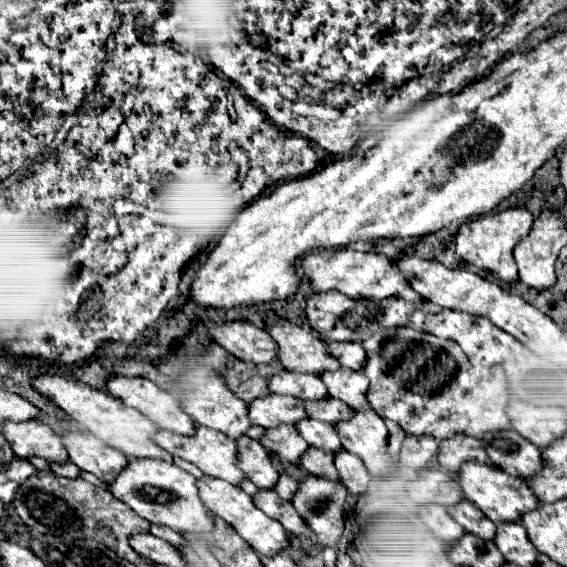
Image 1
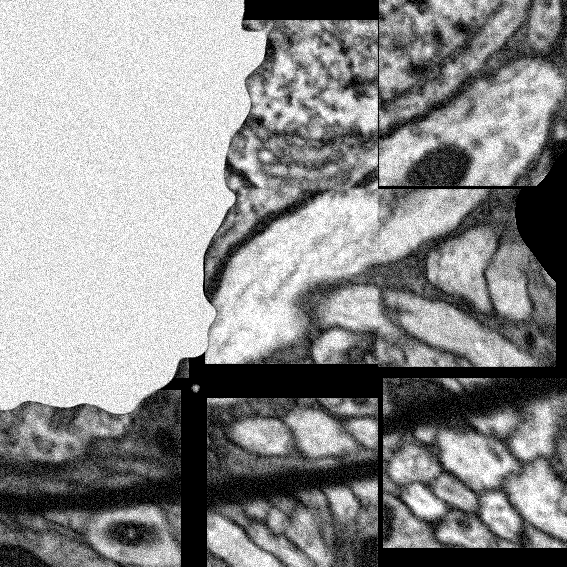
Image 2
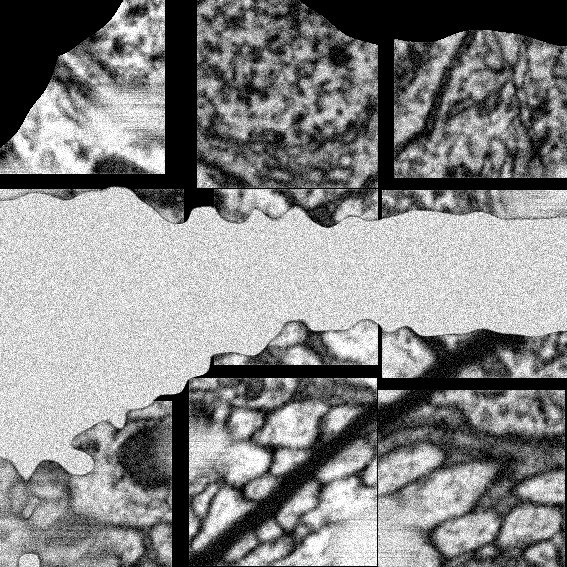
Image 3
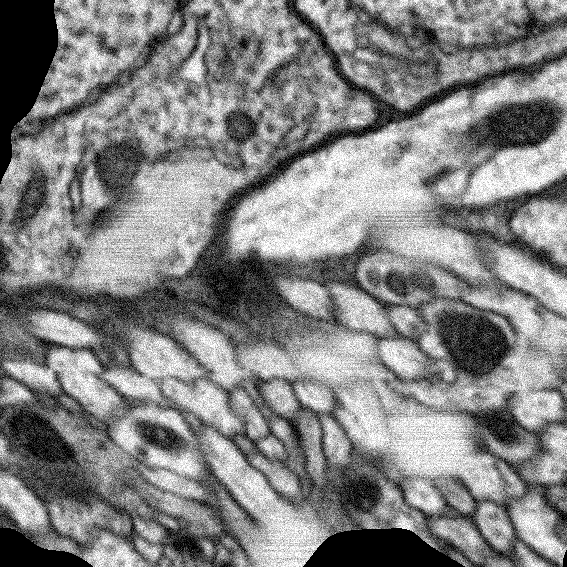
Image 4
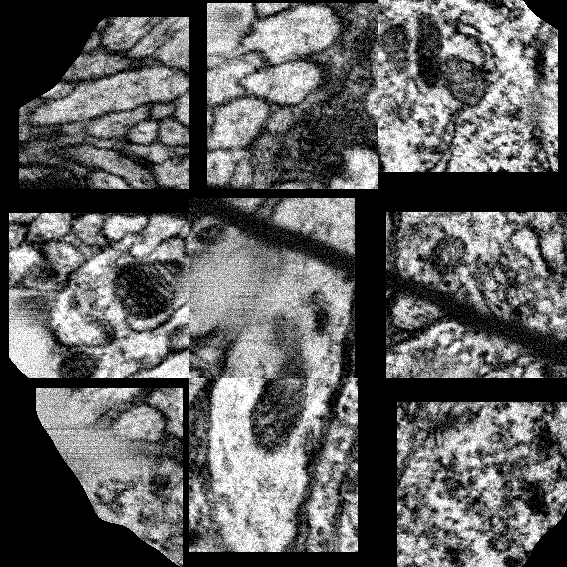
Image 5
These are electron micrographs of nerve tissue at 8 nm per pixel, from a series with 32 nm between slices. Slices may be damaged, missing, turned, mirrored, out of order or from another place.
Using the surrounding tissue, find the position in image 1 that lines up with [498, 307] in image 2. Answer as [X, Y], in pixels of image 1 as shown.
[523, 279]

